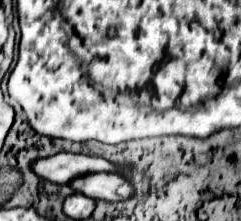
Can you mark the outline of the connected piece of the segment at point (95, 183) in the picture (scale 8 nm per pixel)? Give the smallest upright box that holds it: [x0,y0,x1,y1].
[71,172,133,202]

